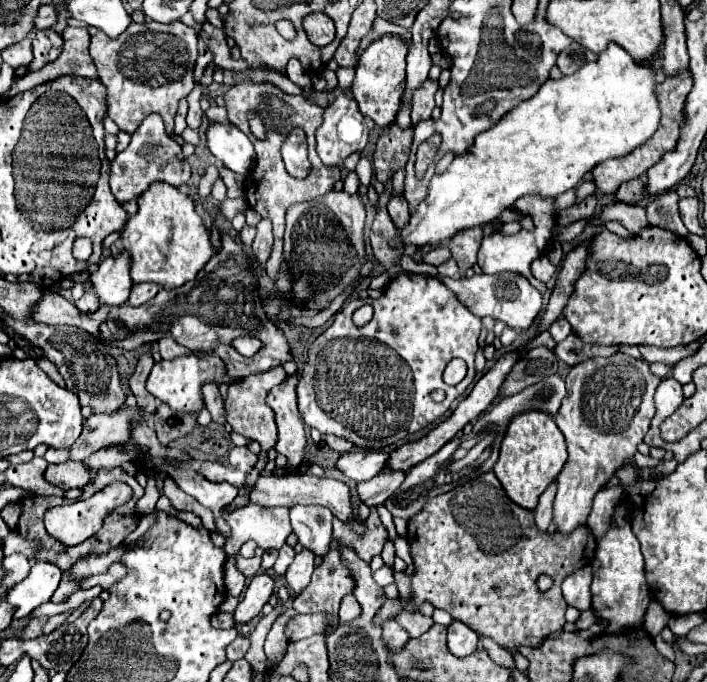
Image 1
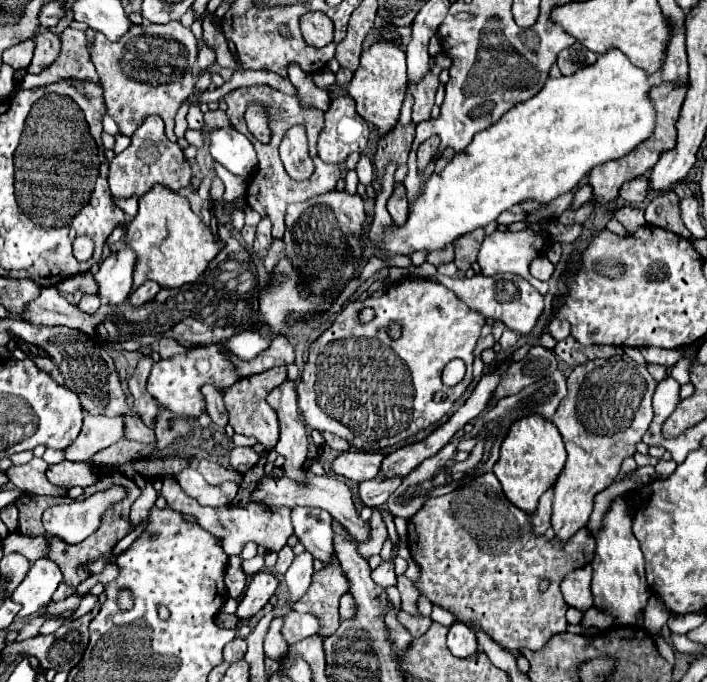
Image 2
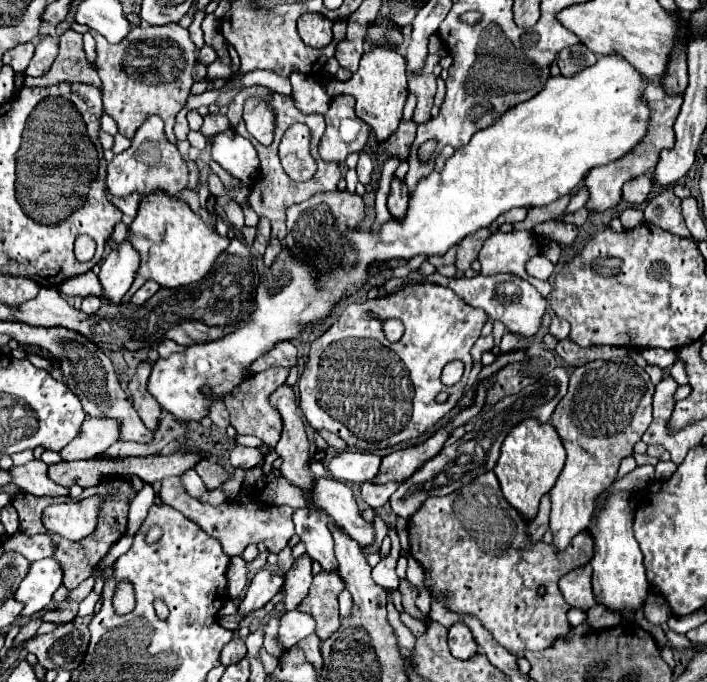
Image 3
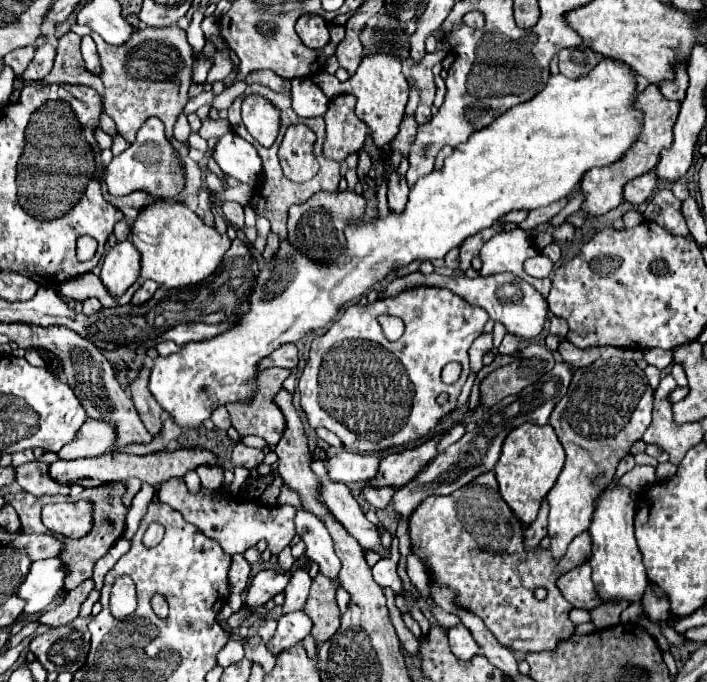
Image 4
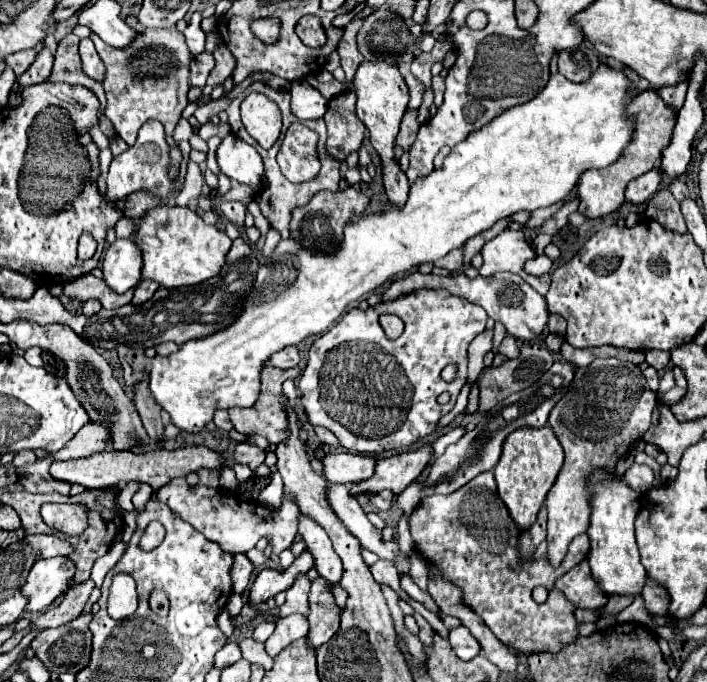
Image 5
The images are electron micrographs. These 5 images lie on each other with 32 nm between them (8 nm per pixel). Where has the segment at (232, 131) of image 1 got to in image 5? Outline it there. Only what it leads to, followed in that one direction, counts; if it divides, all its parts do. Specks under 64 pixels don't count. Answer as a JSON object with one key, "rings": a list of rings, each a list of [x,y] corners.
{"rings":[[[228,134],[220,142],[216,158],[218,158],[220,170],[228,178],[250,186],[254,192],[262,190],[264,166],[262,166],[262,158],[256,152],[256,148],[238,140],[238,136]]]}

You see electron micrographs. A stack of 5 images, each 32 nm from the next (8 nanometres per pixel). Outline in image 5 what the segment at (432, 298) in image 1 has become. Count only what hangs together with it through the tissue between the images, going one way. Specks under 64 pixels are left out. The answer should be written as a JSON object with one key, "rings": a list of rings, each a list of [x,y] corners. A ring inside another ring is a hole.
{"rings":[[[446,290],[412,292],[410,296],[400,296],[394,302],[382,302],[368,310],[352,308],[346,312],[346,316],[342,316],[342,320],[338,320],[338,324],[334,324],[334,328],[330,328],[330,332],[314,340],[310,348],[308,364],[298,382],[302,392],[302,406],[310,424],[328,428],[338,438],[342,448],[364,456],[400,450],[432,434],[444,412],[450,412],[454,408],[456,398],[466,384],[466,350],[468,344],[484,330],[486,320],[488,316],[484,308]],[[380,314],[402,316],[404,334],[396,340],[388,340],[378,322]],[[448,364],[456,366],[456,378],[452,382],[444,382],[440,376]],[[444,390],[452,396],[446,408],[436,402],[438,394]]]}

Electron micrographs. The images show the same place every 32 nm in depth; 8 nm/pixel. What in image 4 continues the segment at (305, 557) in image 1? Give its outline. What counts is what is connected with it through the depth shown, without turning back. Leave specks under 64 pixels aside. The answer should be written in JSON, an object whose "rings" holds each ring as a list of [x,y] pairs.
{"rings":[[[302,568],[302,572],[296,572],[290,580],[290,584],[286,586],[284,594],[286,594],[286,602],[282,604],[282,614],[288,612],[296,612],[296,610],[304,610],[306,598],[308,598],[308,590],[310,590],[310,582],[312,578],[308,576],[308,568]]]}

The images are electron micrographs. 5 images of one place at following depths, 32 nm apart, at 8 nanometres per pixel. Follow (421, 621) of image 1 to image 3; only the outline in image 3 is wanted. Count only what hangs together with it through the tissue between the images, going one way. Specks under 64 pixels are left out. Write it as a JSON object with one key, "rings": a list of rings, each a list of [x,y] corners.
{"rings":[[[402,612],[402,614],[400,614],[400,618],[402,618],[402,622],[410,628],[410,632],[412,632],[414,636],[422,636],[422,634],[424,634],[424,630],[426,630],[426,628],[424,628],[424,624],[422,624],[420,620],[412,618],[412,616],[410,616],[410,614],[406,614],[406,612]]]}

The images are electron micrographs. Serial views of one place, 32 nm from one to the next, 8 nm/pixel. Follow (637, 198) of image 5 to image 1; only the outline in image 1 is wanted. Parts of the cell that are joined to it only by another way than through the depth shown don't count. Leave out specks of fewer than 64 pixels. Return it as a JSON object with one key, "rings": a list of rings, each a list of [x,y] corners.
{"rings":[[[640,178],[622,184],[616,192],[616,200],[626,202],[626,204],[638,204],[644,198],[646,198],[646,182],[640,180]]]}

